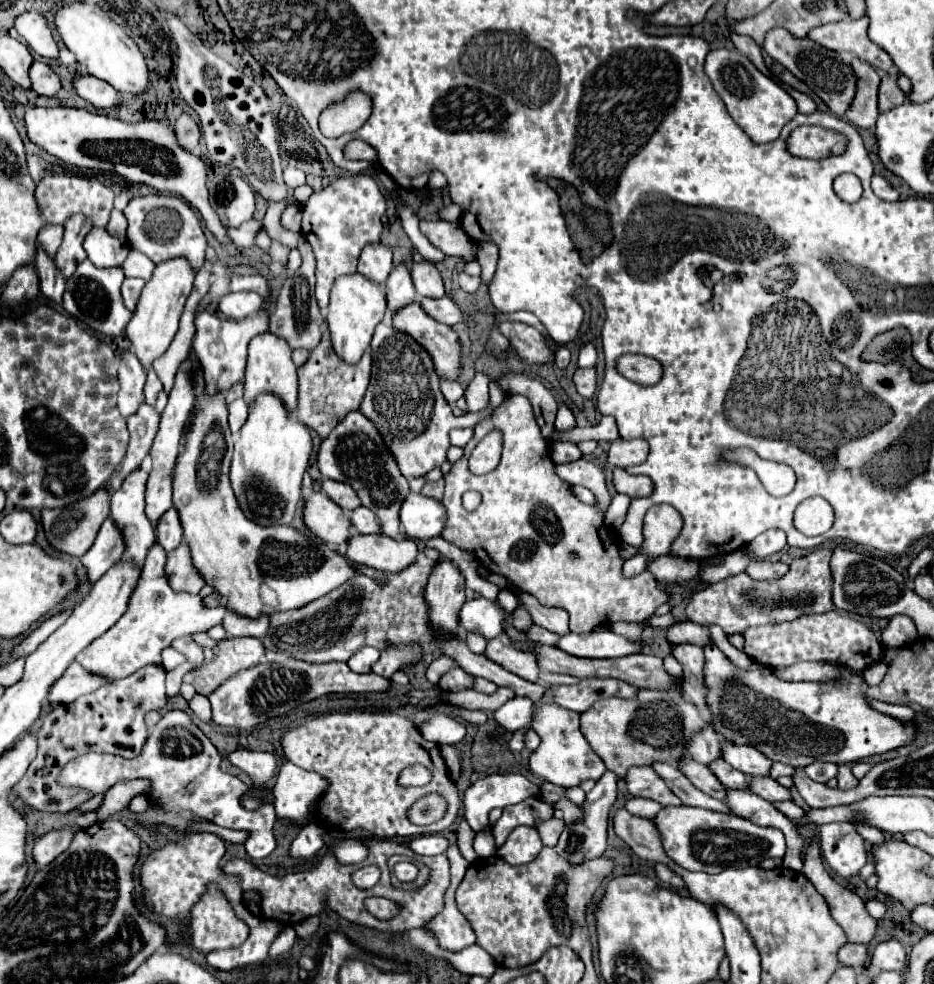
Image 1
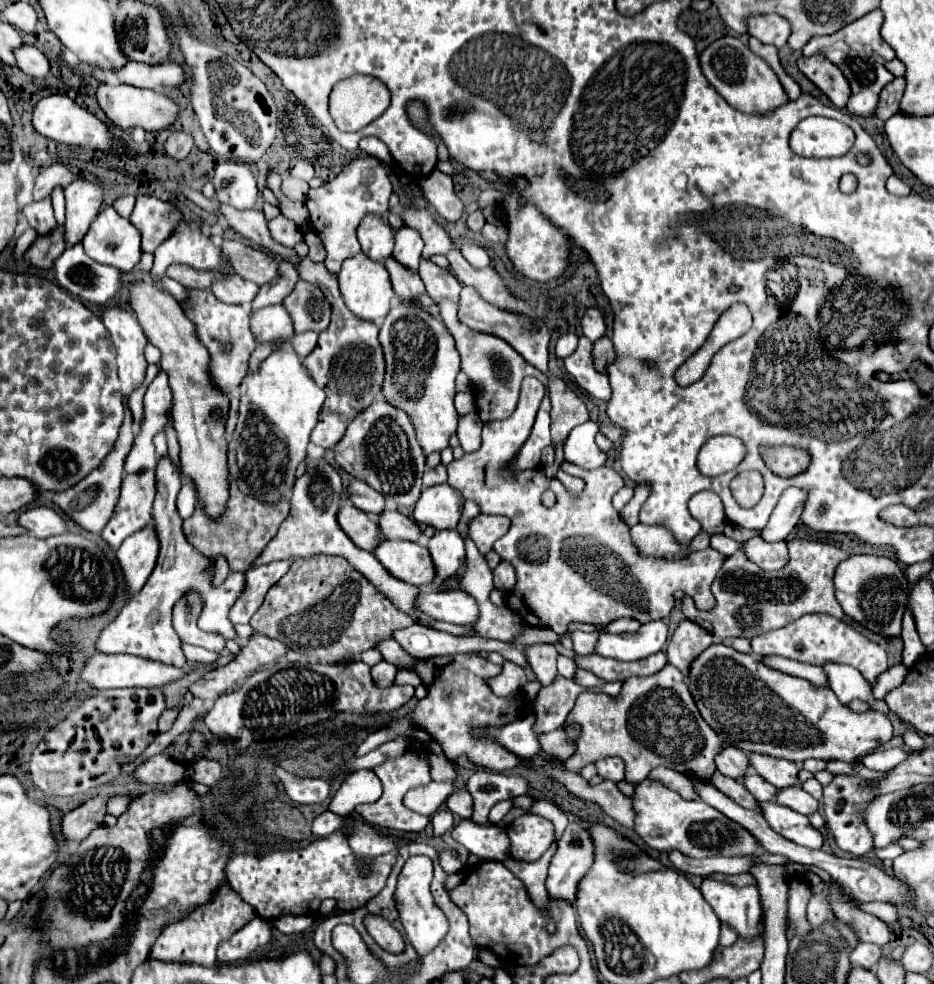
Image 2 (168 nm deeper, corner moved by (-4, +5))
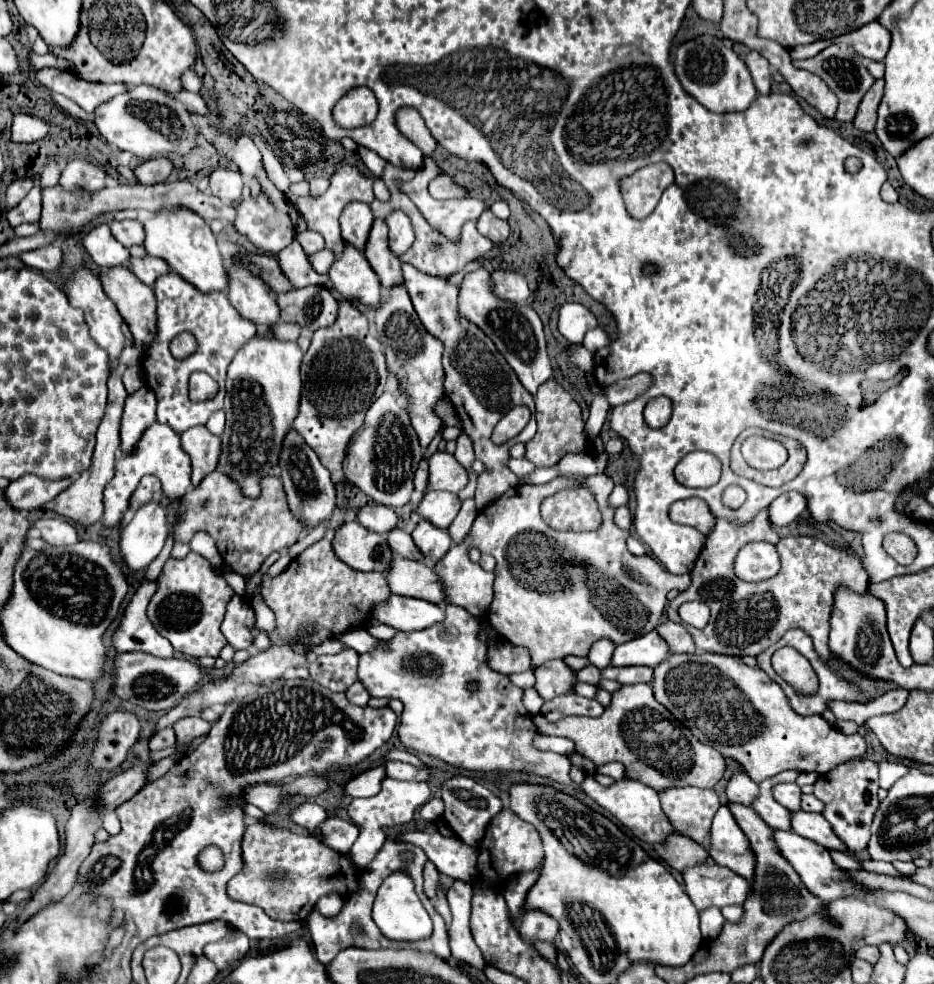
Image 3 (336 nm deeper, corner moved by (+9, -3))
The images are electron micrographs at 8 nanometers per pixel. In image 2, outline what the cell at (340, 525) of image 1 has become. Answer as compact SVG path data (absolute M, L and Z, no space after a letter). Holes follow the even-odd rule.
M349 500L341 502L337 522L339 522L341 530L349 534L349 538L353 540L355 546L373 552L373 548L379 544L377 522L371 516L367 516L365 512L361 512L359 508L355 508Z

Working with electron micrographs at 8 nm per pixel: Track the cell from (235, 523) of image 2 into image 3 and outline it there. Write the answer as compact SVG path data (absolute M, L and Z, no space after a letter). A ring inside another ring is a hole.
M216 470L216 472L208 474L200 482L200 486L196 486L192 492L188 492L184 496L184 500L182 500L182 522L178 522L174 538L182 540L182 542L190 542L190 538L198 530L204 530L216 538L216 546L218 546L226 566L230 566L238 574L254 574L260 570L260 564L264 562L264 558L268 554L272 554L274 550L278 552L278 550L290 548L300 538L304 526L302 526L302 520L294 518L294 514L290 512L286 492L282 488L280 478L276 478L276 476L262 478L262 494L258 498L246 498L242 494L242 490L238 490L238 484L234 480L226 478L226 474Z

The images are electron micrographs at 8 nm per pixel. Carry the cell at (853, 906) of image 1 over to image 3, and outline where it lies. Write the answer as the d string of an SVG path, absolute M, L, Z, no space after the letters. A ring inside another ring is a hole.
M864 946L864 948L860 948L856 954L858 954L856 958L862 958L862 960L866 960L866 962L870 962L870 964L876 964L880 952L878 952L876 946Z

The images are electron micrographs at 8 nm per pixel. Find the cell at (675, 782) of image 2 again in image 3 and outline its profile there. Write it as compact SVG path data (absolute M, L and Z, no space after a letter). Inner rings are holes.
M672 788L664 790L660 794L662 800L662 810L678 826L678 830L686 830L686 836L692 838L694 842L702 844L708 850L708 834L712 826L712 818L716 810L720 808L720 796L714 790L704 790L704 788Z

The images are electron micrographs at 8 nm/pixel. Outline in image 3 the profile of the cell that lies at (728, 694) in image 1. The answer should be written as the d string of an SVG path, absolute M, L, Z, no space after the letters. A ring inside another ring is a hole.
M712 652L670 654L654 668L652 690L654 698L662 706L666 706L670 714L674 714L674 718L688 726L702 744L716 748L726 758L734 758L746 770L746 774L758 784L790 768L798 772L826 774L834 766L848 762L852 758L860 758L866 752L866 742L860 734L846 736L844 732L828 724L822 716L796 714L790 708L782 688L762 668L750 668L748 664L732 656L720 656Z

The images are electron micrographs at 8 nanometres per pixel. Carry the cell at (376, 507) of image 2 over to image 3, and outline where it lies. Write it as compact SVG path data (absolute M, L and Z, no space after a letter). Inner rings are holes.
M368 504L364 508L360 508L358 520L362 526L366 526L372 532L378 534L388 534L390 530L394 530L398 526L398 516L390 506L382 506L382 504Z

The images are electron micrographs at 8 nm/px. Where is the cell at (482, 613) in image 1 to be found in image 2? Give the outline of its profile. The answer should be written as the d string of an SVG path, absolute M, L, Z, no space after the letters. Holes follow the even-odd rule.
M425 590L419 598L419 606L435 620L443 620L451 624L473 626L479 620L479 606L475 598L471 598L471 594L463 590L455 590L455 592Z

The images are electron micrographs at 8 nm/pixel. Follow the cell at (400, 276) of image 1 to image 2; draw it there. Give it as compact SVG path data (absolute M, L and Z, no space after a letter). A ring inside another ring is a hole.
M403 226L397 234L395 234L395 250L393 250L393 258L407 270L417 272L419 270L419 260L421 260L421 252L423 252L423 240L419 236L417 230Z

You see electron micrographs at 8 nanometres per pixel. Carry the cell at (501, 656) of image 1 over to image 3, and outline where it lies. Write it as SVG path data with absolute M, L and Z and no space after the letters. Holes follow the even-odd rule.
M550 660L534 670L536 690L544 700L570 694L574 690L574 670L564 660Z

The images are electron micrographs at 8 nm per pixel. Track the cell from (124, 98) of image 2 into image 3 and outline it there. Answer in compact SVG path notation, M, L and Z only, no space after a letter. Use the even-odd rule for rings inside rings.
M140 84L128 90L126 94L114 96L110 102L98 106L94 114L94 124L112 146L128 150L142 160L168 154L186 156L196 146L198 128L186 106L180 100L166 94L164 90L158 90L148 84Z

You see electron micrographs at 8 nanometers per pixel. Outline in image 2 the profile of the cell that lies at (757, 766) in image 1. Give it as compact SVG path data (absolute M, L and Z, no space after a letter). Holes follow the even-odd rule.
M747 754L751 758L751 768L771 782L775 788L797 784L799 764L781 758L765 758L765 754Z

